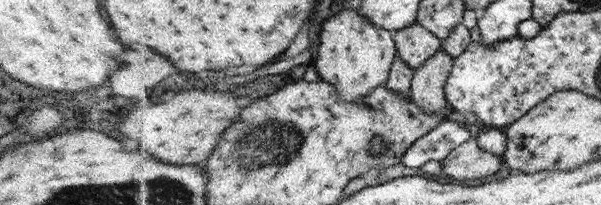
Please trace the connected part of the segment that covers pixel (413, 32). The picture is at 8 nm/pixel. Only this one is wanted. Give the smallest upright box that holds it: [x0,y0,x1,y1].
[392,22,444,69]

